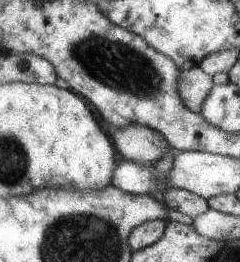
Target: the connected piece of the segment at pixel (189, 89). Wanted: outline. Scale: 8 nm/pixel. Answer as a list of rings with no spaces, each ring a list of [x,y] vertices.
[[[201,66],[184,70],[180,80],[180,90],[186,104],[196,112],[201,112],[206,105],[207,98],[215,89],[215,79]]]

